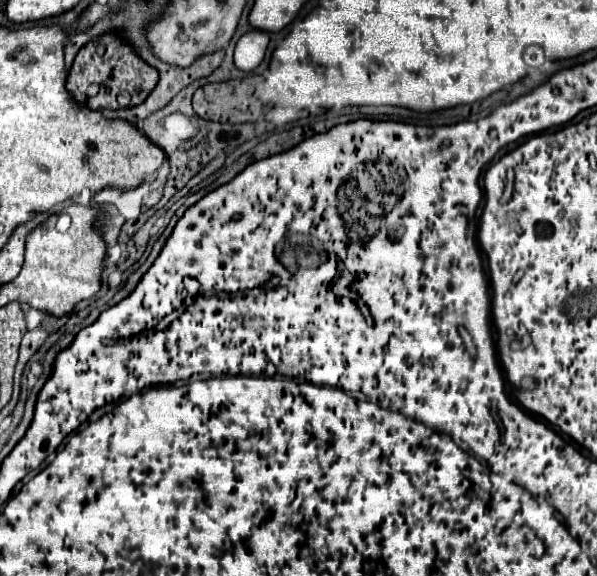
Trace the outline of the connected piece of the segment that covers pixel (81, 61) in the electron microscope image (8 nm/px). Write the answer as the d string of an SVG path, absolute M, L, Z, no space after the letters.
M105 35L97 41L87 43L75 57L75 63L69 71L65 89L69 91L71 99L79 105L85 105L93 111L103 111L103 109L119 109L117 95L127 91L131 95L129 107L135 107L147 99L147 93L157 85L159 75L155 69L151 69L141 57L127 47L121 39L115 35Z

